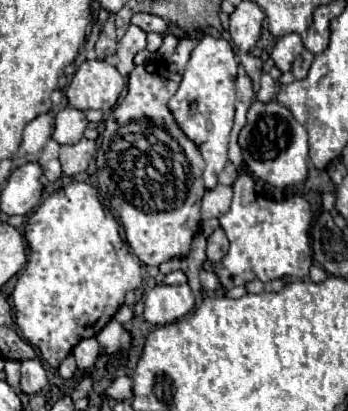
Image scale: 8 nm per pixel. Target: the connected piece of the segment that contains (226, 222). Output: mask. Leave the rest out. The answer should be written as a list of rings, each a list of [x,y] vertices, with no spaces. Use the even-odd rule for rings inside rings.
[[[241,171],[239,179],[233,183],[233,193],[231,209],[219,217],[219,225],[225,231],[231,247],[217,267],[205,267],[217,273],[225,289],[245,285],[253,279],[265,283],[283,277],[307,277],[313,263],[313,251],[309,243],[309,229],[313,223],[311,205],[301,195],[293,195],[285,201],[257,197],[253,179],[247,171]]]

